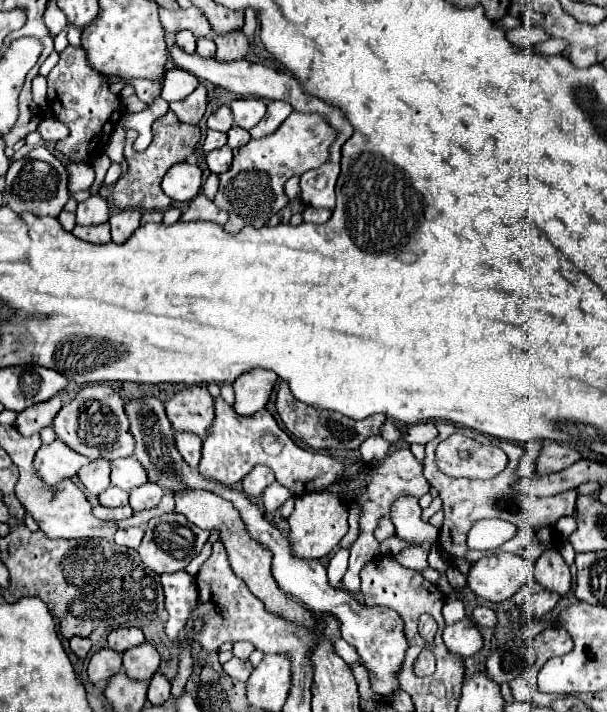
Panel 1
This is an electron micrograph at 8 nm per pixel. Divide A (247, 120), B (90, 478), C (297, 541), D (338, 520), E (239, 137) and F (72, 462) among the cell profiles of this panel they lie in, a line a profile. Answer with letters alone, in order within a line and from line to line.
A
B
C D
E
F

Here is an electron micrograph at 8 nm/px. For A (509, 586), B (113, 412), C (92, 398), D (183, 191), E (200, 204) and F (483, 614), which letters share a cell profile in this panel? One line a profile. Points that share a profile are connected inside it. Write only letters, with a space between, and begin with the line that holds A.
A
B C
D
E
F

